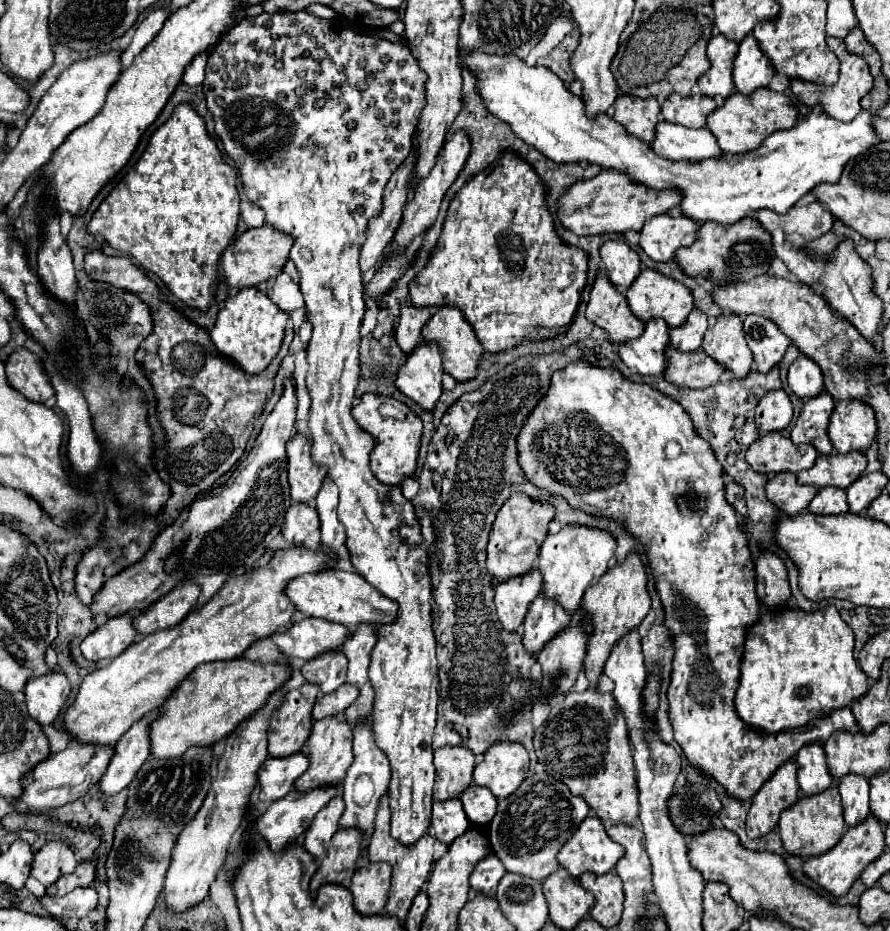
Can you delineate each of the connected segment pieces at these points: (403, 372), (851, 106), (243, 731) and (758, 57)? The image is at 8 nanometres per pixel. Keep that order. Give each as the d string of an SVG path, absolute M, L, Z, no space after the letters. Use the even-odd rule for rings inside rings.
M422 341L398 371L396 387L424 411L434 411L442 395L442 357L436 345Z
M828 37L828 45L830 49L836 53L836 57L840 59L840 79L836 85L832 87L824 87L824 85L810 85L806 81L794 81L792 83L792 91L794 95L808 107L816 107L816 105L822 105L824 111L834 117L834 119L840 119L840 121L852 121L858 113L860 113L860 99L872 89L872 75L870 75L870 69L866 65L866 61L862 61L858 55L852 55L852 53L846 53L846 47L842 41L834 39L834 37Z
M284 689L276 691L268 699L268 705L264 705L258 713L242 721L236 727L236 731L226 737L226 749L218 759L218 777L212 781L204 805L194 815L194 819L182 829L172 849L172 863L164 881L164 899L168 905L172 905L174 913L182 913L190 909L192 905L200 903L208 895L208 889L216 879L216 873L226 857L230 837L240 827L244 813L248 809L250 793L256 787L258 767L262 767L262 763L268 757L266 725L270 721L270 713L282 703L282 697L284 697Z
M750 35L740 43L738 57L734 59L734 85L742 95L750 95L758 87L768 87L774 77L774 69L762 51L758 49L756 39Z

